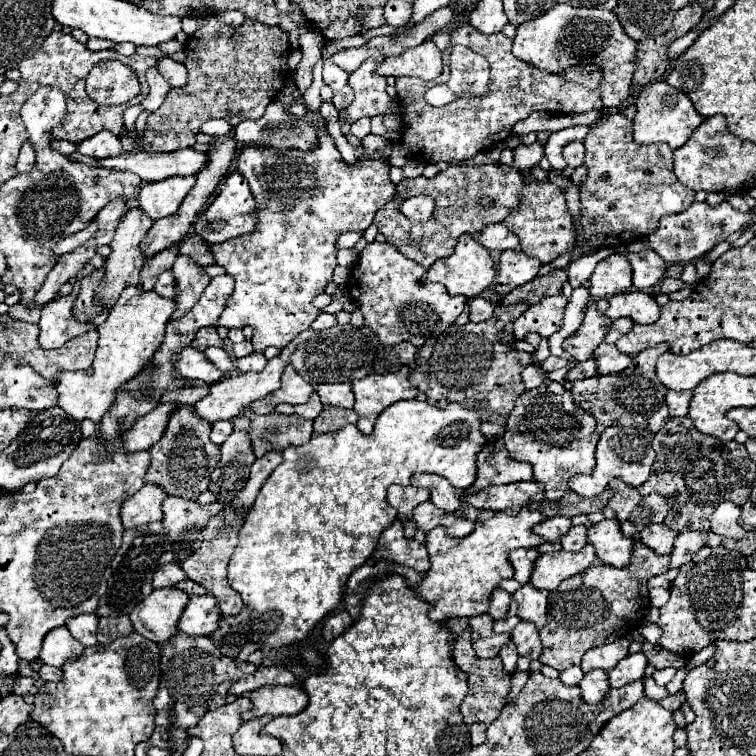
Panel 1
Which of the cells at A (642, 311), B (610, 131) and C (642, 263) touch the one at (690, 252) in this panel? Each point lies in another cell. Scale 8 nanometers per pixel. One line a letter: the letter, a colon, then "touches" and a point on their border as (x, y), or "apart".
A: apart
B: touches (669, 214)
C: touches (659, 255)

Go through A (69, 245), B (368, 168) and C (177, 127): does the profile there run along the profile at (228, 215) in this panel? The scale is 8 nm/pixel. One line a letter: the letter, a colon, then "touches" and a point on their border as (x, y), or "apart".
A: apart
B: touches (255, 210)
C: apart

